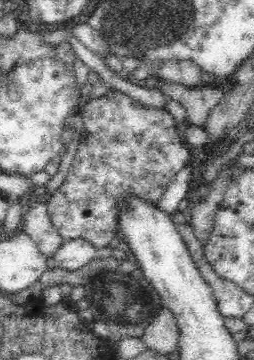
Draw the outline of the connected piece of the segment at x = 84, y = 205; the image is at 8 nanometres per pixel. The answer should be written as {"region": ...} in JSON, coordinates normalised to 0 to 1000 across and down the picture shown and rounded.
{"region":[[[425,250],[378,275],[358,272],[315,314],[346,375],[315,386],[287,458],[252,508],[189,550],[181,572],[205,628],[252,669],[327,661],[382,692],[425,683],[453,656],[469,656],[465,564],[500,558],[524,542],[618,569],[681,489],[744,453],[760,414],[713,392],[713,361],[646,297],[579,300],[488,256]]]}

